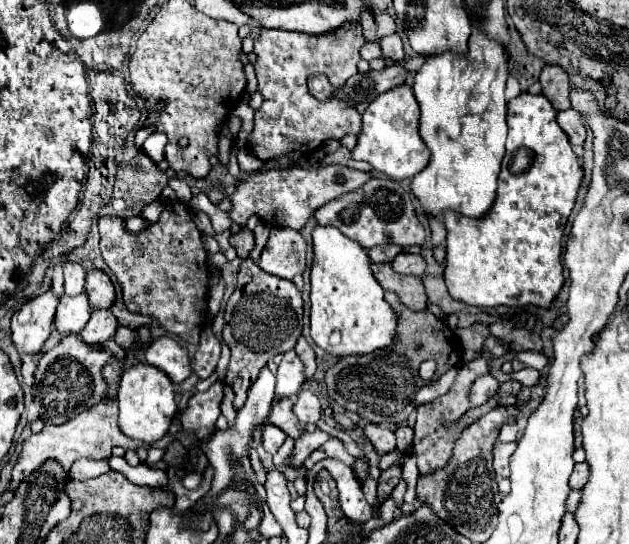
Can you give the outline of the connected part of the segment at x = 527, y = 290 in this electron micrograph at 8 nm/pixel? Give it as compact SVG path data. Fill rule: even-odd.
M522 93L508 103L508 143L498 177L498 195L490 213L482 219L464 219L458 213L446 213L448 231L446 255L446 287L456 301L476 307L542 307L548 309L564 285L562 267L562 235L572 213L574 199L582 181L582 167L574 155L568 135L556 123L556 109L544 95Z

